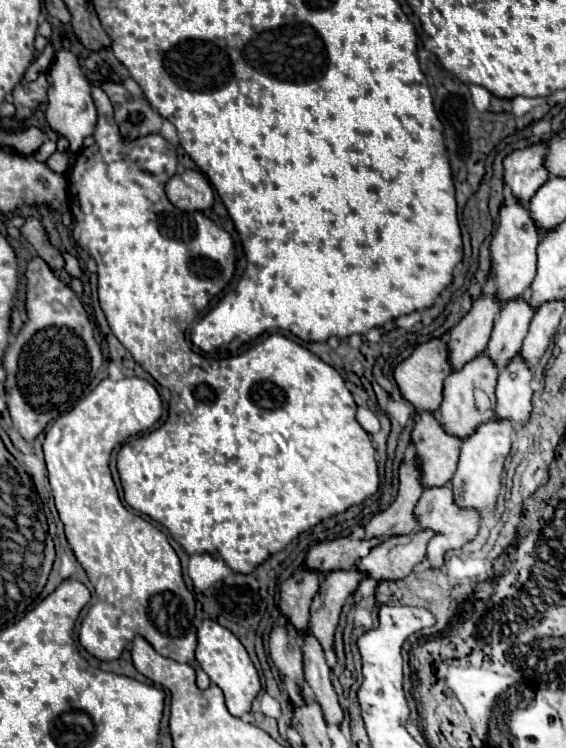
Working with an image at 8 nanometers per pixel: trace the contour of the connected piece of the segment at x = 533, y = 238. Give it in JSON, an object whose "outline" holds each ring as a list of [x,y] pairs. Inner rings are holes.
{"outline":[[[511,202],[509,206],[503,206],[501,216],[499,216],[499,228],[489,246],[491,258],[493,258],[493,268],[495,268],[493,294],[501,304],[521,298],[527,292],[529,284],[533,282],[535,262],[537,262],[537,256],[535,256],[537,244],[539,244],[537,228],[533,226],[533,220],[529,218],[525,206],[519,202]]]}

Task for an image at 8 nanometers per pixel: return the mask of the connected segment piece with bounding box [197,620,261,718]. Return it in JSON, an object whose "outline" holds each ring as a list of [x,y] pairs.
{"outline":[[[213,620],[203,622],[203,626],[197,632],[197,638],[199,638],[199,642],[197,642],[197,662],[207,672],[211,682],[215,682],[223,690],[229,712],[233,716],[241,718],[243,714],[247,714],[251,710],[255,696],[261,690],[257,670],[255,670],[245,646],[237,640],[237,636],[233,636],[227,628],[219,626]]]}

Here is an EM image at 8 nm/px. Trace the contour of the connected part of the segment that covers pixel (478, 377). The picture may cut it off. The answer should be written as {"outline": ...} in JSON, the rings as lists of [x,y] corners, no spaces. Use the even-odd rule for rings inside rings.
{"outline":[[[487,354],[477,356],[473,362],[465,364],[461,370],[449,374],[443,384],[443,402],[439,410],[439,422],[449,432],[451,436],[457,436],[459,440],[465,440],[465,436],[471,436],[477,426],[489,422],[493,418],[493,408],[495,408],[495,384],[497,384],[497,368],[493,360],[489,360]],[[481,390],[489,398],[489,408],[485,412],[479,412],[475,408],[475,392]]]}

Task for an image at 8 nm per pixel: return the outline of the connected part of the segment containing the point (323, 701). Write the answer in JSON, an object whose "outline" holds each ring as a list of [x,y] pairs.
{"outline":[[[311,632],[305,634],[303,644],[303,670],[305,670],[305,682],[309,684],[315,702],[321,706],[325,722],[341,726],[343,722],[343,710],[337,702],[337,694],[331,684],[331,670],[327,666],[327,658],[319,642],[313,638]]]}

